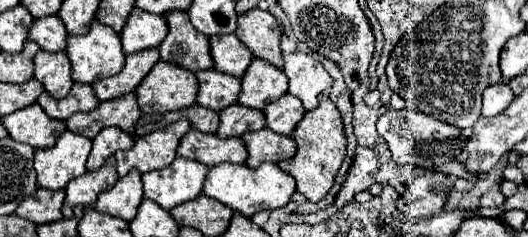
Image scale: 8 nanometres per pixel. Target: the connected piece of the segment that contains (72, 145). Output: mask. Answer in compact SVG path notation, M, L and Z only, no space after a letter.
M66 130L52 148L36 150L34 170L38 174L38 184L48 190L64 188L72 178L86 172L90 148L92 140Z

